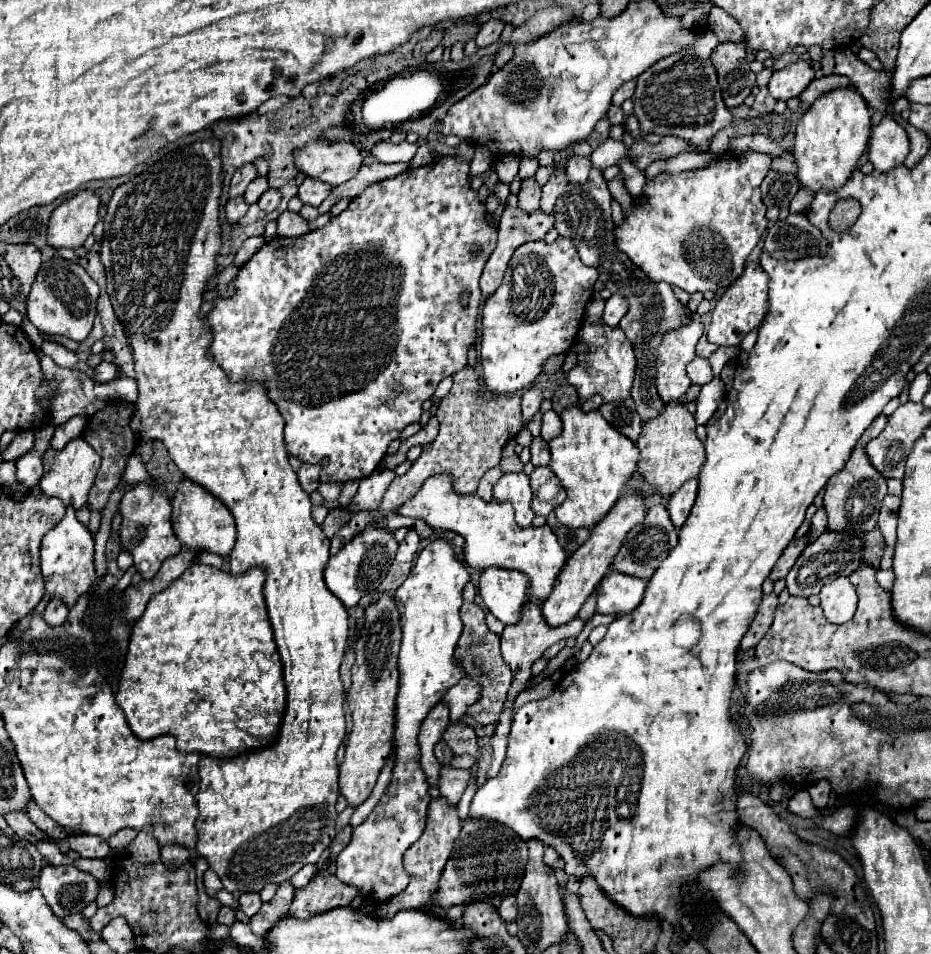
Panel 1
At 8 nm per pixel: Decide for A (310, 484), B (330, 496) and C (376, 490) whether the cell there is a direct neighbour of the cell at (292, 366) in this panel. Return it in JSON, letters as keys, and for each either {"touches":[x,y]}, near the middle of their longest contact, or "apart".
{"A":{"touches":[316,465]},"B":{"touches":[332,481]},"C":{"touches":[367,476]}}

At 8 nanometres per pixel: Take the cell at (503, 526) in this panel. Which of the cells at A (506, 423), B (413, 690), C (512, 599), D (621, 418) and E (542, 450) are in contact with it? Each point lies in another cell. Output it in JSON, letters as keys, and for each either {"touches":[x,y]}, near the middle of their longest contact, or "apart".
{"A":{"touches":[430,477]},"B":{"touches":[464,563]},"C":{"touches":[514,570]},"D":"apart","E":"apart"}

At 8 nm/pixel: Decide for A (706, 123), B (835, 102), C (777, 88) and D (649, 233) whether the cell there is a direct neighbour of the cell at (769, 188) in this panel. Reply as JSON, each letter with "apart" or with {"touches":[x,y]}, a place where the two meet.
{"A":"apart","B":{"touches":[798,179]},"C":"apart","D":{"touches":[760,189]}}

